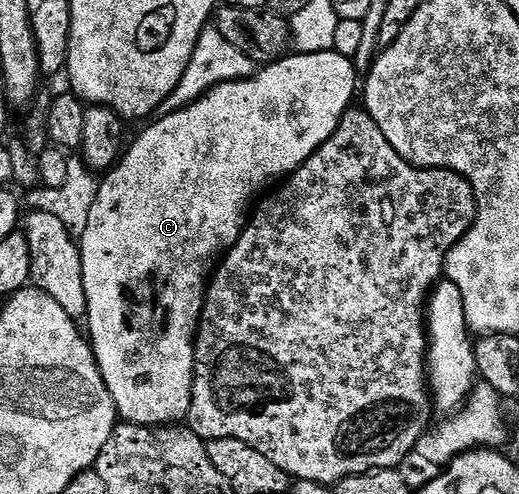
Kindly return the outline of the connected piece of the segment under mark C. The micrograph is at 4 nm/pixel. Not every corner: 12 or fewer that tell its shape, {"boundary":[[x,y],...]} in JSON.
{"boundary":[[286,55],[158,116],[79,238],[122,422],[188,418],[205,293],[359,74]]}

